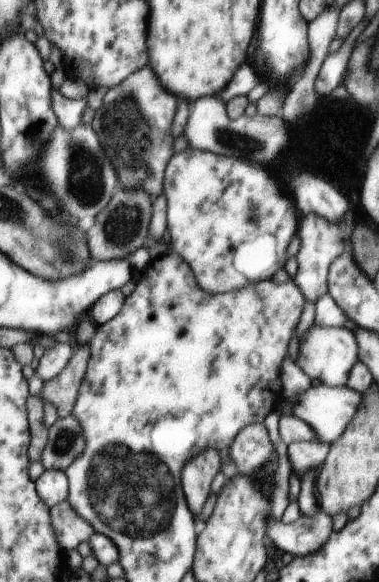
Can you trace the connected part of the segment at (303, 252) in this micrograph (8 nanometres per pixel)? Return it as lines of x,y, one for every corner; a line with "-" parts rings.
349,209
351,215
345,217
343,225
331,225
325,219
321,219
315,213
307,213
301,215
301,221
297,225
297,238
299,239
299,248
295,259
297,262
296,272
291,281
301,289
305,299
309,303
315,303
315,299
319,299
321,295
327,293
327,273
331,262
341,253
350,247
350,233
356,216

